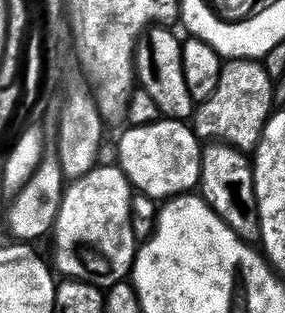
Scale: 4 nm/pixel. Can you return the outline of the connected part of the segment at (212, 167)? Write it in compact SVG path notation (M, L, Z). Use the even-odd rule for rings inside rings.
M215 142L203 149L200 197L216 212L216 216L220 216L220 220L224 220L224 224L228 224L228 228L232 228L232 232L236 232L236 236L251 244L261 243L254 168L243 151L226 146L223 142Z

